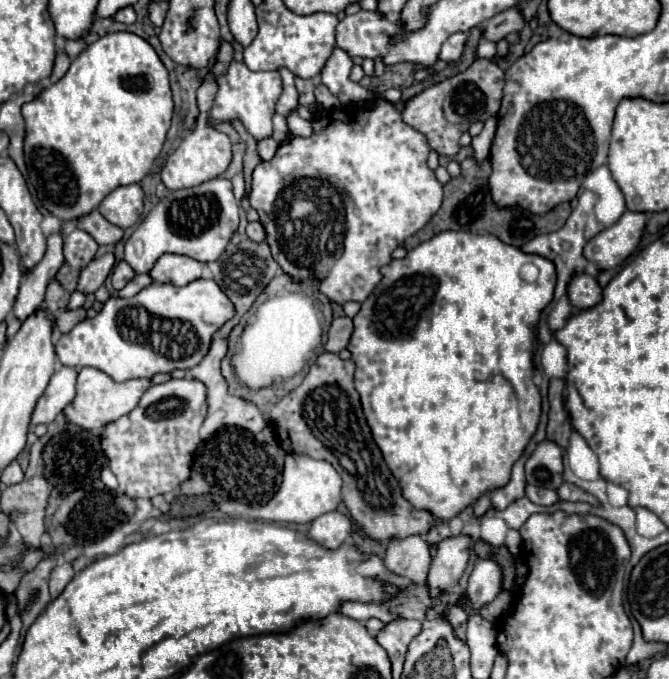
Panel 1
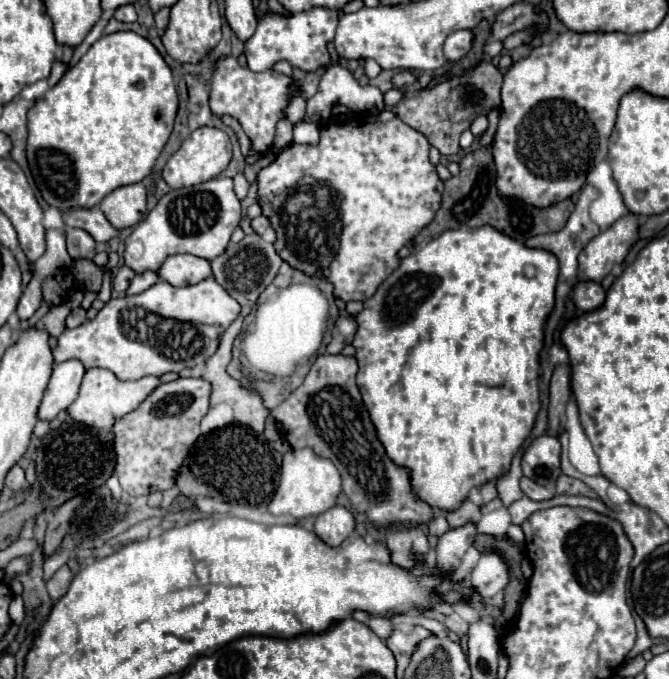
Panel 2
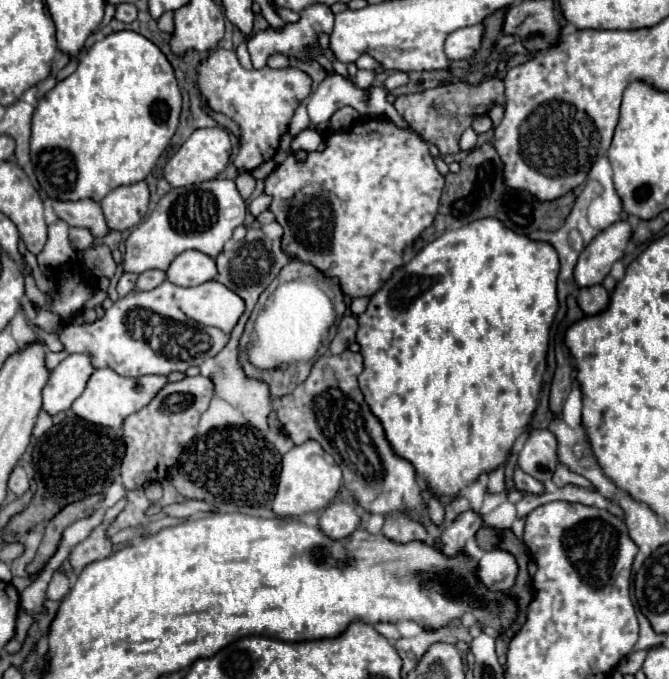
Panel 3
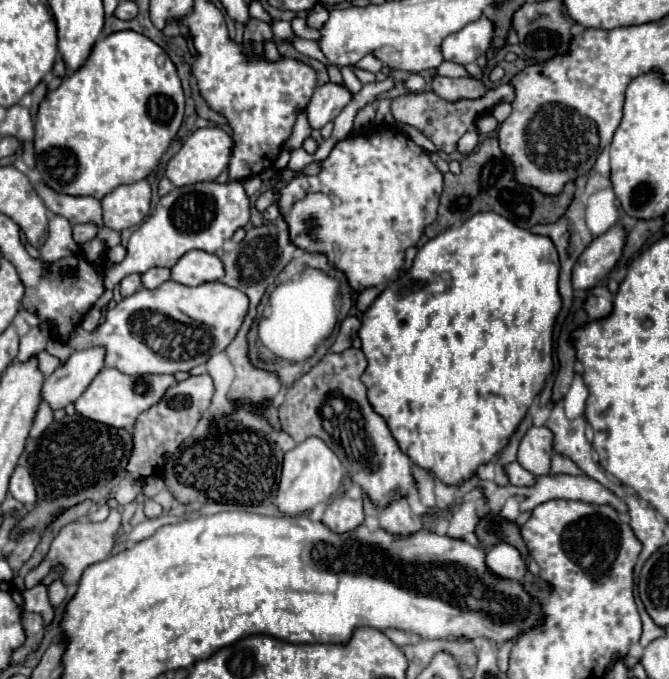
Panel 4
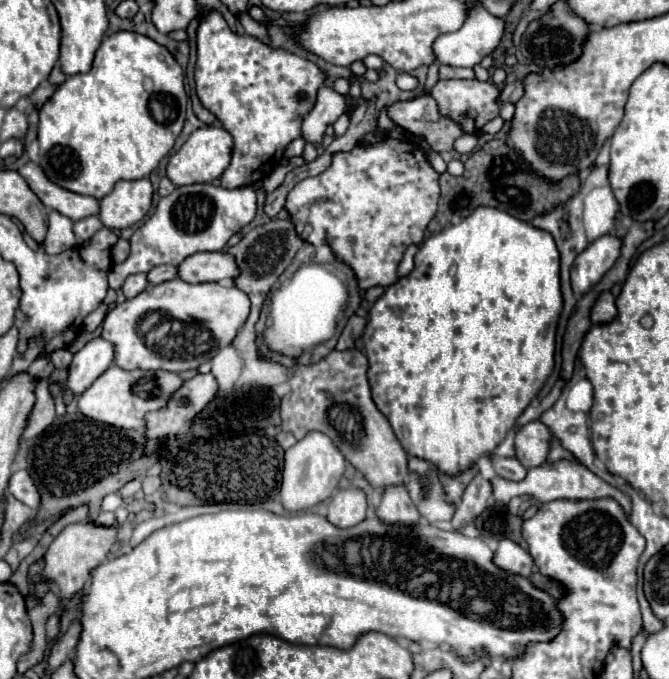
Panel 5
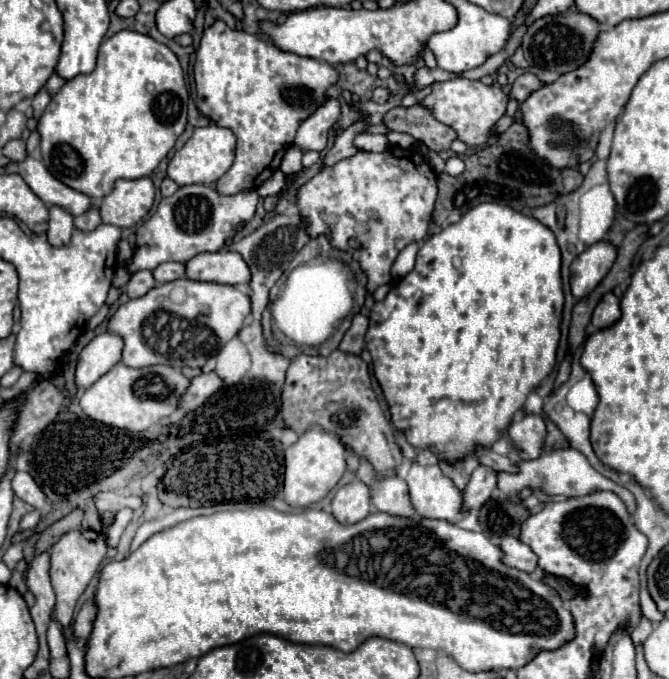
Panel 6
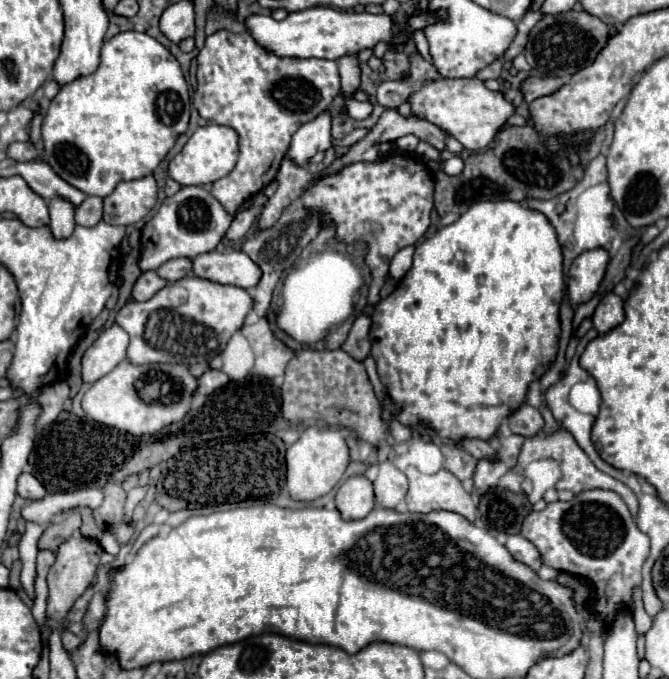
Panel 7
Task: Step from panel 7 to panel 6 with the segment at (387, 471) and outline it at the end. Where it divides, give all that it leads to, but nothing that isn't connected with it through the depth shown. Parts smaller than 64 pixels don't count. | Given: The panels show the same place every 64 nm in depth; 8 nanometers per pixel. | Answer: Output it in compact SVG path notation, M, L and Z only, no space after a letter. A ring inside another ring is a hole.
M400 476L378 480L378 492L372 496L372 504L378 512L388 512L390 516L416 516L408 500L408 486Z

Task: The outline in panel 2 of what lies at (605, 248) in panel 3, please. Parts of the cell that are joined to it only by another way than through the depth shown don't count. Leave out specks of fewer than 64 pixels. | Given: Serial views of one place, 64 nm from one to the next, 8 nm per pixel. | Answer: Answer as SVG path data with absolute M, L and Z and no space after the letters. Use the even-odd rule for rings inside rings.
M626 214L616 224L592 238L578 256L582 280L600 282L612 272L614 264L622 264L638 238L638 216Z

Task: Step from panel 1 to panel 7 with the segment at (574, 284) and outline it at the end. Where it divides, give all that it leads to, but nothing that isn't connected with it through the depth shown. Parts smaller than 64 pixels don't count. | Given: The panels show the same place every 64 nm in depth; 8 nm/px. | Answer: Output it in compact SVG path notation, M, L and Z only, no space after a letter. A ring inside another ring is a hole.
M606 294L600 304L596 306L596 312L592 316L592 324L600 334L606 334L614 326L618 326L624 320L624 308L622 298L616 294Z

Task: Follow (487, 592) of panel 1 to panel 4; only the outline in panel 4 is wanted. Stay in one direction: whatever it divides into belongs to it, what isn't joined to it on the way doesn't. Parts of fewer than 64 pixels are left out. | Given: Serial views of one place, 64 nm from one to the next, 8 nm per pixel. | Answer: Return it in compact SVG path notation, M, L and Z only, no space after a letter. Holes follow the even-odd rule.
M496 544L492 550L488 550L486 554L486 564L488 564L488 572L492 572L494 576L506 578L506 580L516 580L520 582L526 570L526 564L520 556L520 552L510 546L510 544Z

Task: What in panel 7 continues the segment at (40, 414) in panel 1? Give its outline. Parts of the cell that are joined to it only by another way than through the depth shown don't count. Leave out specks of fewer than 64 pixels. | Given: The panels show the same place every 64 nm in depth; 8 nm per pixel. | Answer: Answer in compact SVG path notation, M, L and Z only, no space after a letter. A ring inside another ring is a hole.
M120 326L104 330L82 356L82 382L92 384L126 358L128 334Z

